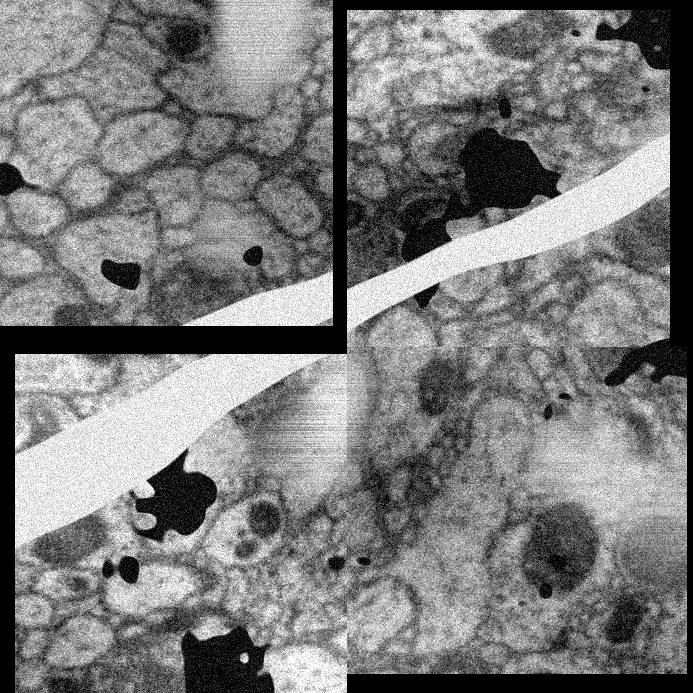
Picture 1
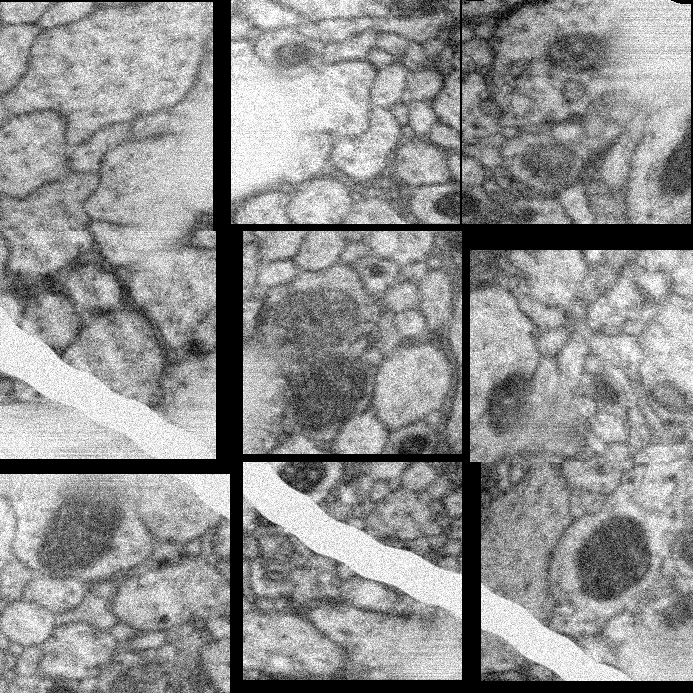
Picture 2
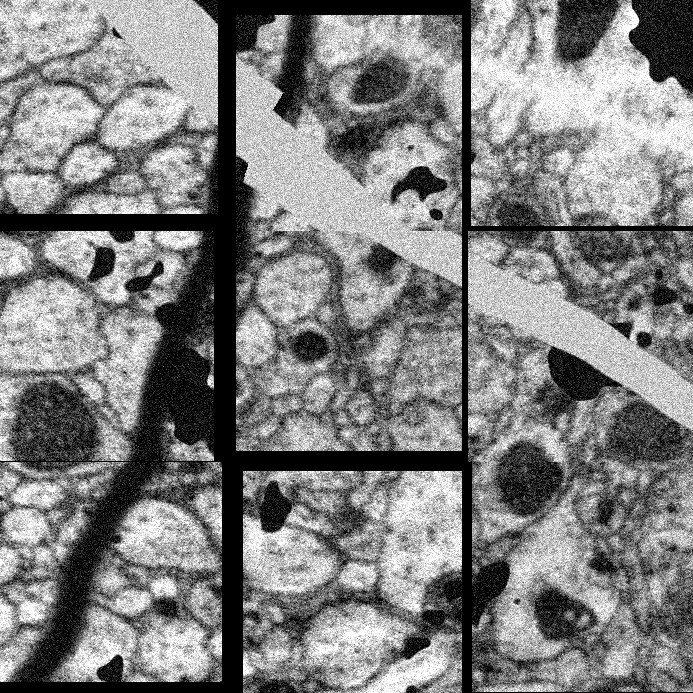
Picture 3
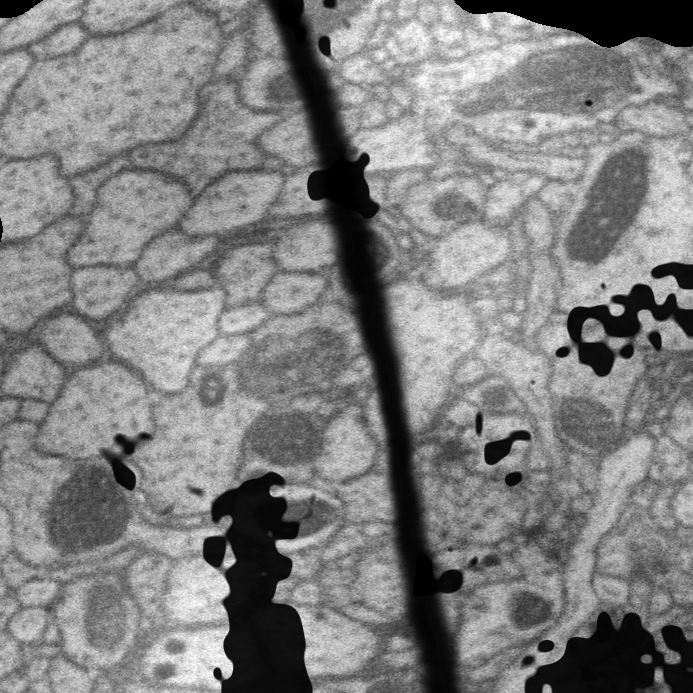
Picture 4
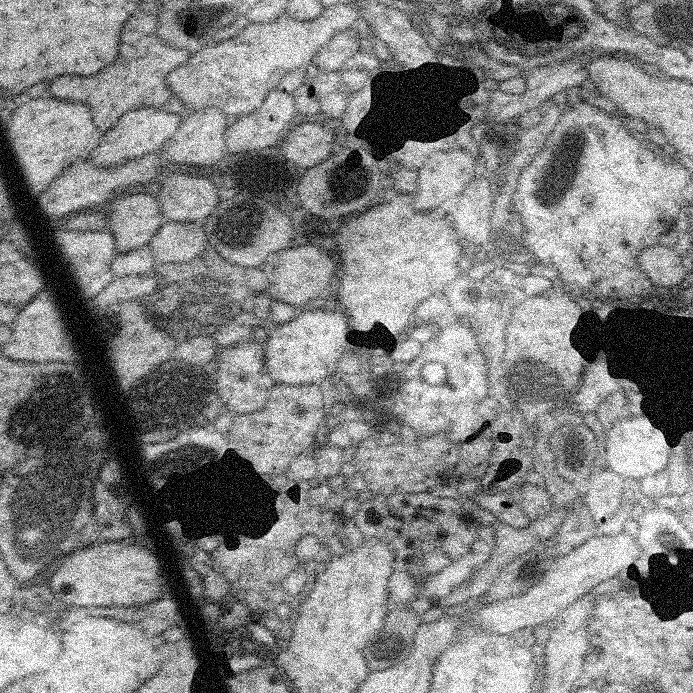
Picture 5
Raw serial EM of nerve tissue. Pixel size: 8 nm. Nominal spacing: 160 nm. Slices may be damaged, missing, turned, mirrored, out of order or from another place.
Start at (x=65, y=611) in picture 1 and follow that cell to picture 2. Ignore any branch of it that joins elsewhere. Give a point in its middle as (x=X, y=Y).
(x=95, y=612)

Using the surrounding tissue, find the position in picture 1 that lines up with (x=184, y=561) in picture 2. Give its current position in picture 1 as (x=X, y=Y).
(x=185, y=554)

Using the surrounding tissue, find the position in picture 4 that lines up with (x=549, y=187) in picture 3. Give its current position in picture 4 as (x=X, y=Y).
(x=540, y=367)

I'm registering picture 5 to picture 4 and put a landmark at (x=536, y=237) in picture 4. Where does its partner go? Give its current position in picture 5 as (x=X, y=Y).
(x=495, y=184)

